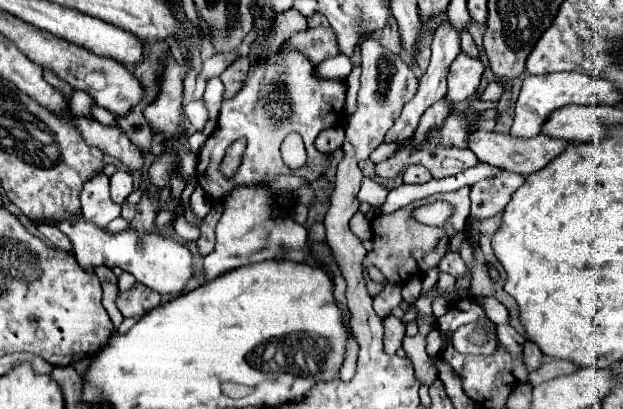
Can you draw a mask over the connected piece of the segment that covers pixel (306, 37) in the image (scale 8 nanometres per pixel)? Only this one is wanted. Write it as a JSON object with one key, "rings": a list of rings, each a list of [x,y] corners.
{"rings":[[[315,27],[315,29],[305,29],[293,35],[287,41],[287,49],[297,49],[305,55],[309,55],[311,63],[321,63],[321,59],[327,59],[329,55],[337,55],[337,41],[333,35],[331,27]]]}

